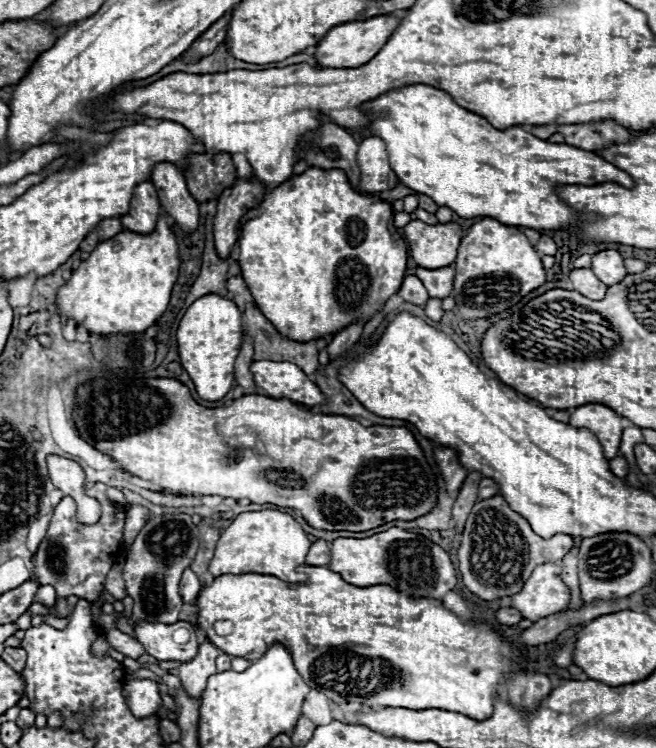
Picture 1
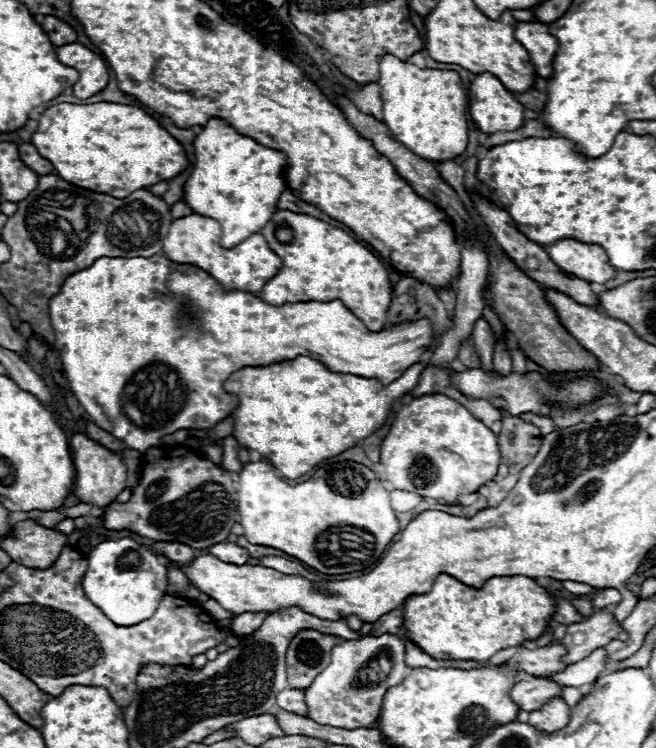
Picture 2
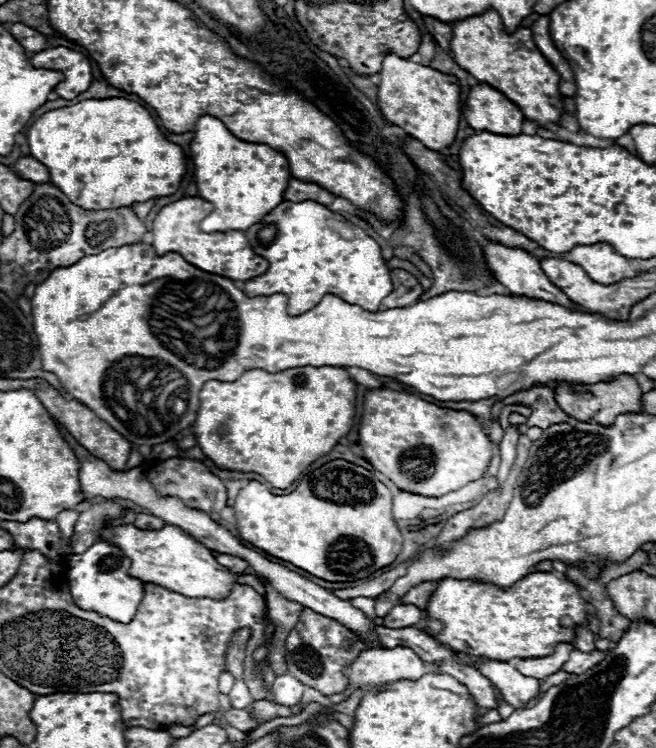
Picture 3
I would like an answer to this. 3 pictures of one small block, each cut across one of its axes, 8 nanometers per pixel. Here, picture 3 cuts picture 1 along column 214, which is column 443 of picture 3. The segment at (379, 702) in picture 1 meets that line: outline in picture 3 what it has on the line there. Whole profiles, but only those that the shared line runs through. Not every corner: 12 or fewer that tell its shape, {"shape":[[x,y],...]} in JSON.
{"shape":[[552,572],[510,588],[442,578],[424,610],[442,646],[548,656],[588,618]]}

